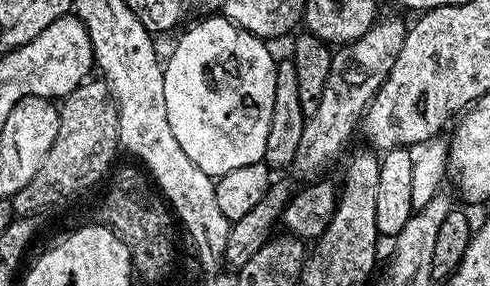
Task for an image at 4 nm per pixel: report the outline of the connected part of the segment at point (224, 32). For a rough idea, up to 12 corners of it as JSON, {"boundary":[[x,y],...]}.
{"boundary":[[216,16],[163,79],[169,128],[213,180],[263,162],[277,58]]}

